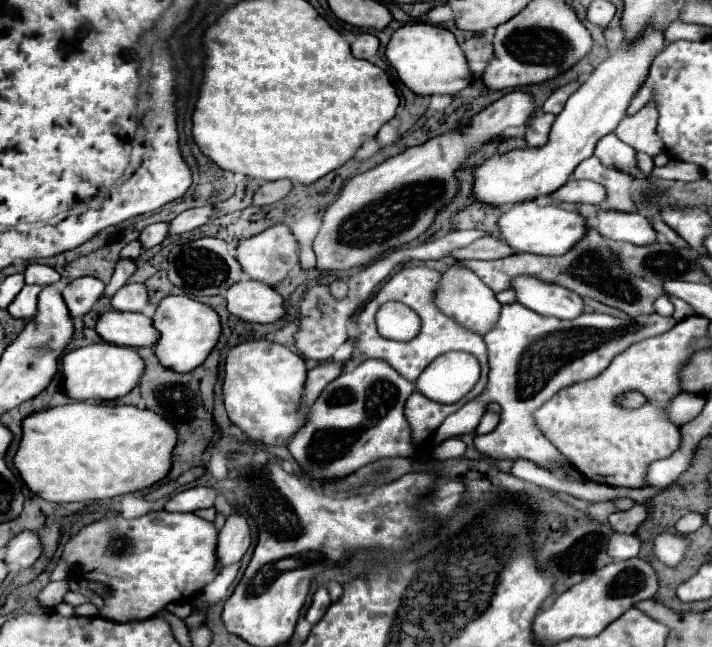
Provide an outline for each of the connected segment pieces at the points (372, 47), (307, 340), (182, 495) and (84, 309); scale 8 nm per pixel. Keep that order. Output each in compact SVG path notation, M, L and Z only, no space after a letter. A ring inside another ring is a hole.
M357 34L355 42L351 44L351 52L355 58L373 58L377 54L377 48L379 48L379 40L377 36L373 34Z
M455 230L455 232L449 232L447 236L451 238L439 238L439 240L425 241L418 245L409 245L408 248L400 248L395 250L393 254L373 262L369 268L365 268L363 272L355 274L349 278L349 294L343 298L343 300L335 300L329 292L327 286L319 284L319 286L313 286L311 290L307 290L305 298L301 300L301 308L299 308L299 314L301 314L301 328L297 330L295 334L295 344L299 348L299 352L307 358L313 358L317 362L323 362L323 360L335 360L335 361L347 361L351 358L352 350L354 347L355 339L349 338L347 334L347 322L355 316L355 312L369 300L373 288L385 280L391 270L399 264L399 262L407 262L411 259L417 259L422 261L427 260L439 260L439 258L445 258L449 256L447 254L447 242L451 242L451 252L453 250L459 250L459 248L465 248L469 244L473 244L475 240L483 238L483 236L489 236L489 232L485 230Z
M193 486L175 494L167 504L167 512L195 512L199 508L209 508L215 504L217 490L209 486Z
M83 276L79 280L73 280L63 290L63 300L71 312L71 316L87 314L91 306L101 298L105 284L101 280L95 280L93 276Z

